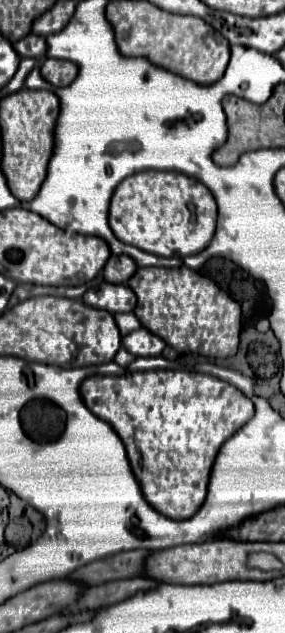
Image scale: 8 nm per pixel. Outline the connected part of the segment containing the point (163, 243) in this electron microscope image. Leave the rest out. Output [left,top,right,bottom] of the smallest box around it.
[109,171,217,257]

